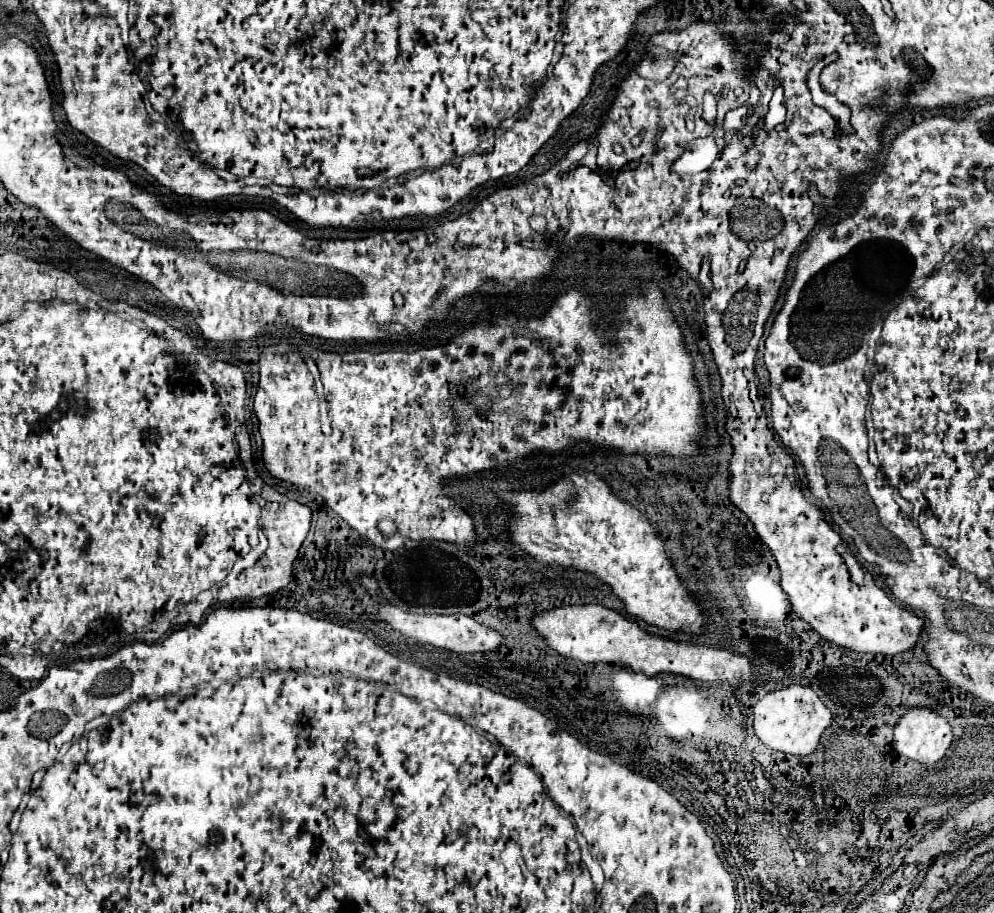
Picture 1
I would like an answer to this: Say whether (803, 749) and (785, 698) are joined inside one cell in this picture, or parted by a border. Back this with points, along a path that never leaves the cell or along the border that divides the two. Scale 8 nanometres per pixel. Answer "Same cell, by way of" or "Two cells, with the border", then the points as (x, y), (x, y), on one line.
Same cell, by way of (790, 723)

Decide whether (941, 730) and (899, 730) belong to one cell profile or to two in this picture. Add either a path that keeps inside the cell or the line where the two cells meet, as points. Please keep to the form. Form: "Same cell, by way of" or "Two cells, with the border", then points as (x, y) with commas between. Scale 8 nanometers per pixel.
Same cell, by way of (921, 738)

